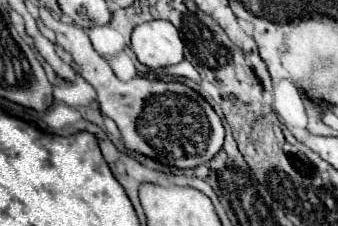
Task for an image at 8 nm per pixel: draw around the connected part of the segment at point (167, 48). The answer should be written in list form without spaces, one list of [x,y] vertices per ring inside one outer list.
[[[148,21],[132,31],[132,51],[150,69],[170,67],[184,59],[184,43],[168,21]]]

